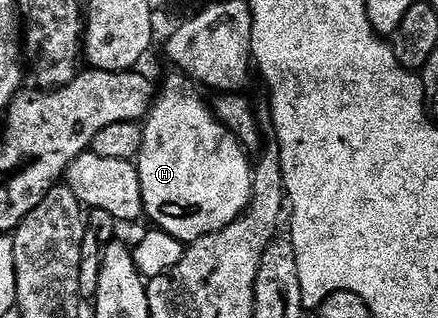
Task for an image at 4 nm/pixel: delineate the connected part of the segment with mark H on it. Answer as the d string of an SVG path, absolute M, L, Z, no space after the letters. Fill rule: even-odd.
M186 78L183 79L169 80L167 92L156 98L154 107L147 114L142 124L143 144L137 166L146 218L151 218L158 230L180 239L184 245L190 245L202 235L212 235L225 229L247 210L251 203L253 167L250 162L247 164L249 155L243 144L216 117L214 110L203 104L202 97L194 91L196 88Z

